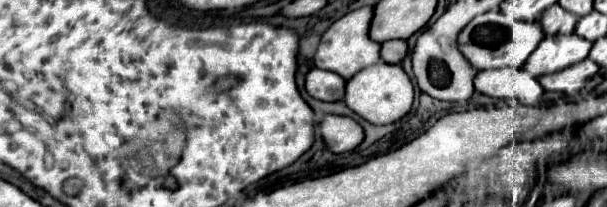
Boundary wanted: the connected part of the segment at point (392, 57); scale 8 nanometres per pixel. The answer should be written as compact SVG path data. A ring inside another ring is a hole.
M389 40L381 44L381 60L387 64L401 64L405 54L407 54L405 40Z

